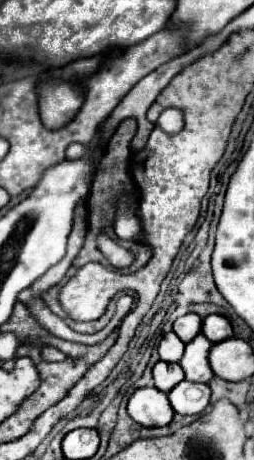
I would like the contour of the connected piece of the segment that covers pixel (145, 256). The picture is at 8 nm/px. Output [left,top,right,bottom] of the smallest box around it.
[125,242,151,274]

